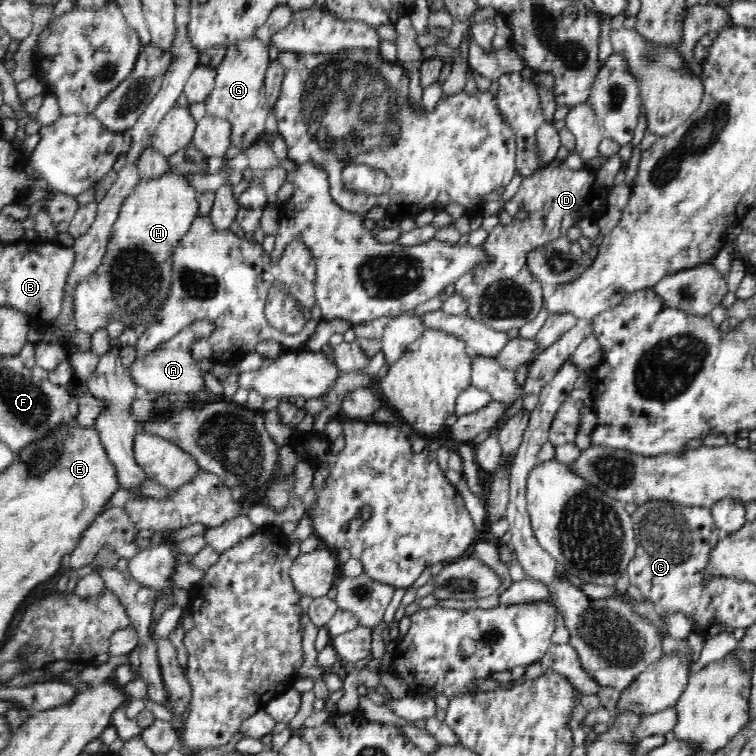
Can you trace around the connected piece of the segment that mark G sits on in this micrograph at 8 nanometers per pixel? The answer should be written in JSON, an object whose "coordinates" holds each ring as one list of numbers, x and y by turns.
{"coordinates":[[257,37,246,40,238,40,238,44,226,47,226,54,222,62,217,66,217,75,212,93,204,103,206,115,223,118,231,124,231,145,238,148,248,148,255,144,265,134,266,117,270,107,267,105,264,88,265,72,270,60,268,53,270,44,261,42]]}

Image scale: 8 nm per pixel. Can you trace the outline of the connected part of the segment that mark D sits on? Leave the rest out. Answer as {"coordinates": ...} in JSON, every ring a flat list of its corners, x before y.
{"coordinates":[[563,162,558,167,554,168,554,166,550,166,550,168,546,168,546,166,540,168,538,171,534,172,532,176,528,176,528,178,522,179,518,191,513,196,512,200,518,204,519,210,525,210,528,212,528,217,525,218,521,223,513,222,509,224,509,226,496,226,492,231,489,231,489,237,484,244,481,245,481,248,484,248,488,255,490,255,490,262,486,264,482,264,482,266,474,267,472,270,469,270,466,274,463,274,458,280,455,282,455,293,458,295,462,295,462,298,465,298,465,303,467,304,467,315,471,316,474,320,478,322,482,322,493,329,508,332,508,330,512,330,512,328,522,328,526,322,530,322,533,318,536,318,536,315,540,312,540,309,543,307,542,301,542,287,540,285,539,280,530,272,530,269,527,267,526,262,526,253,531,252,535,249,542,248,546,244,549,244,552,240,561,238,561,236,566,236,570,227,574,225,578,226,580,220,587,220,587,218,591,218,591,220,596,221,598,218,604,214,607,210,607,204,609,199,609,187,606,187,601,183,600,180,597,179,596,172,590,169,590,167,585,167,580,170,572,170,568,168]]}

